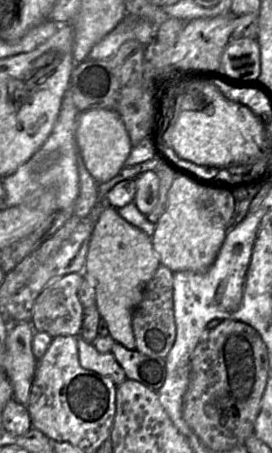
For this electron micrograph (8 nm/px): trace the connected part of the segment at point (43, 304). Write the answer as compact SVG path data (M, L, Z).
M70 273L52 280L39 294L32 310L35 331L57 336L79 337L83 306L79 299L82 273Z

